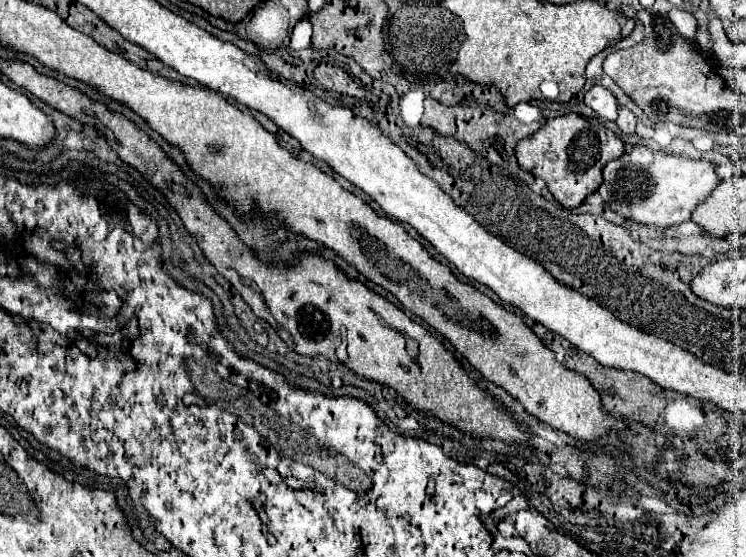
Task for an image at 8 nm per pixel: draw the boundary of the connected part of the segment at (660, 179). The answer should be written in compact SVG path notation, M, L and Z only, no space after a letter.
M634 146L630 154L622 154L604 168L604 182L598 194L610 210L622 214L632 222L646 226L668 228L690 220L694 208L708 198L712 188L720 184L714 166L706 160L690 160L672 154L658 154L646 146Z

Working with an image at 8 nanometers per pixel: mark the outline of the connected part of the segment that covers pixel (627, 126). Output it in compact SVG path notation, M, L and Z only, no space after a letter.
M620 108L620 110L618 110L616 124L620 126L620 130L622 130L624 134L634 134L634 128L636 128L636 116L634 116L628 108Z

